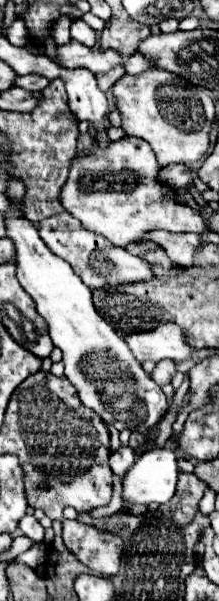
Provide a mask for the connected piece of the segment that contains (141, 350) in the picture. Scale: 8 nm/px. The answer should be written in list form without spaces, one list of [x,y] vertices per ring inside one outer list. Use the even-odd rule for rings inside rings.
[[[165,323],[151,331],[127,333],[125,343],[129,345],[133,357],[139,363],[143,363],[143,361],[159,363],[161,359],[187,361],[193,353],[193,349],[189,347],[189,343],[185,341],[185,337],[181,333],[181,329],[175,323]]]

